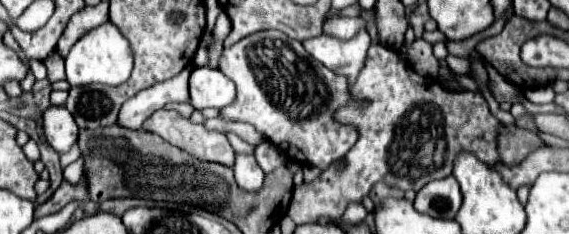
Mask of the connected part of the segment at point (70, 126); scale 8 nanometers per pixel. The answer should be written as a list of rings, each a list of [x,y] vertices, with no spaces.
[[[48,106],[42,112],[42,128],[48,144],[56,152],[68,152],[78,140],[78,126],[64,106]]]

